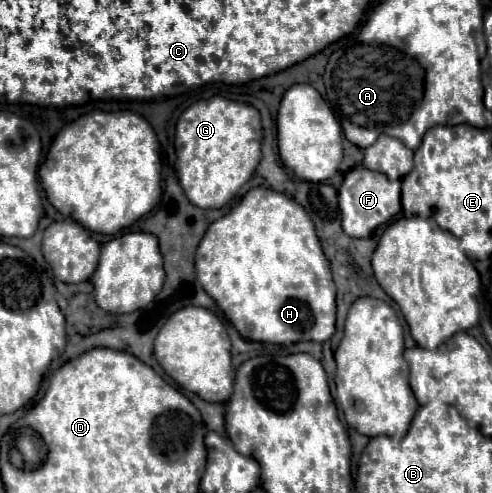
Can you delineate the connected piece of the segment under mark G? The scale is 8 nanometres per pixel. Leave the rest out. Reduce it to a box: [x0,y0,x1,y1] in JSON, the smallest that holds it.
[175,96,261,208]

